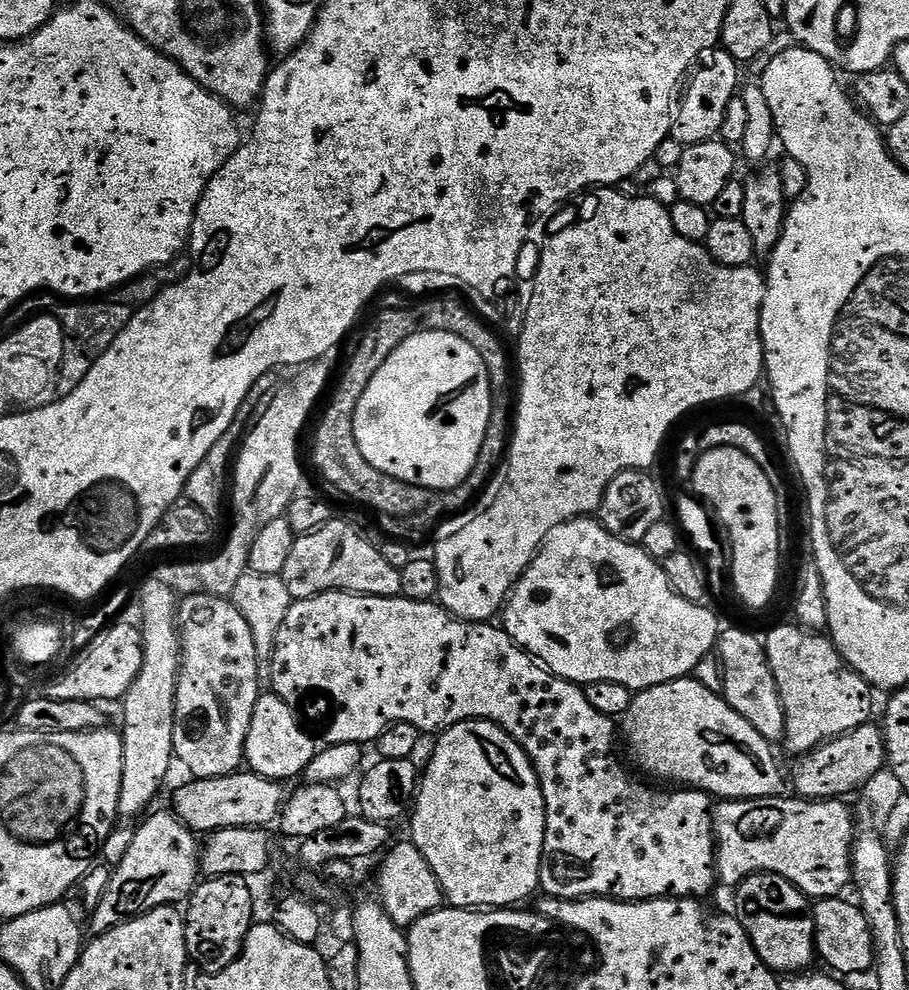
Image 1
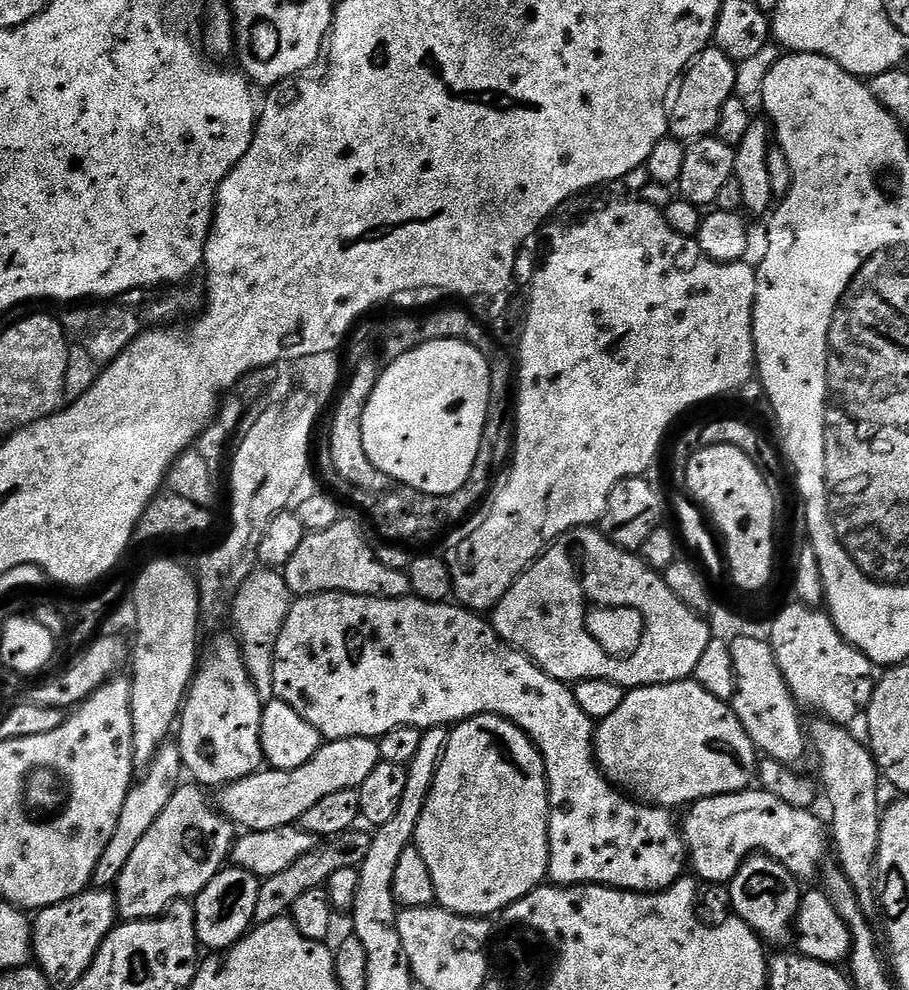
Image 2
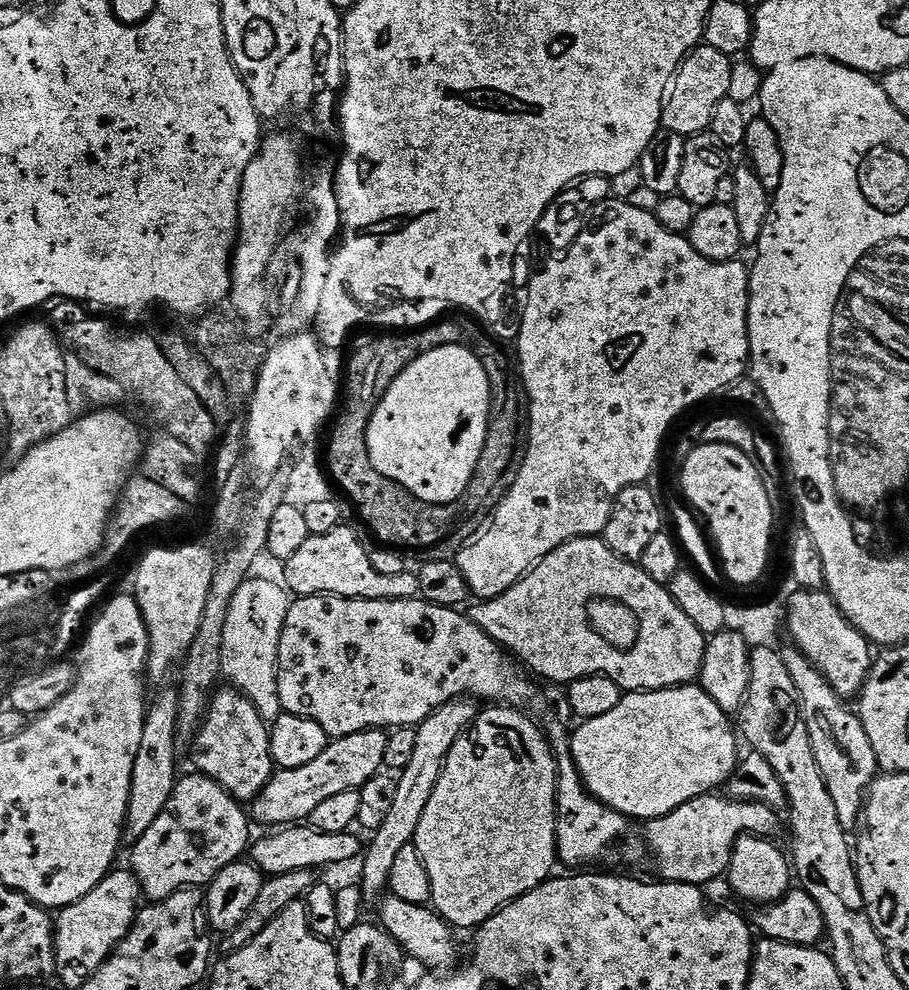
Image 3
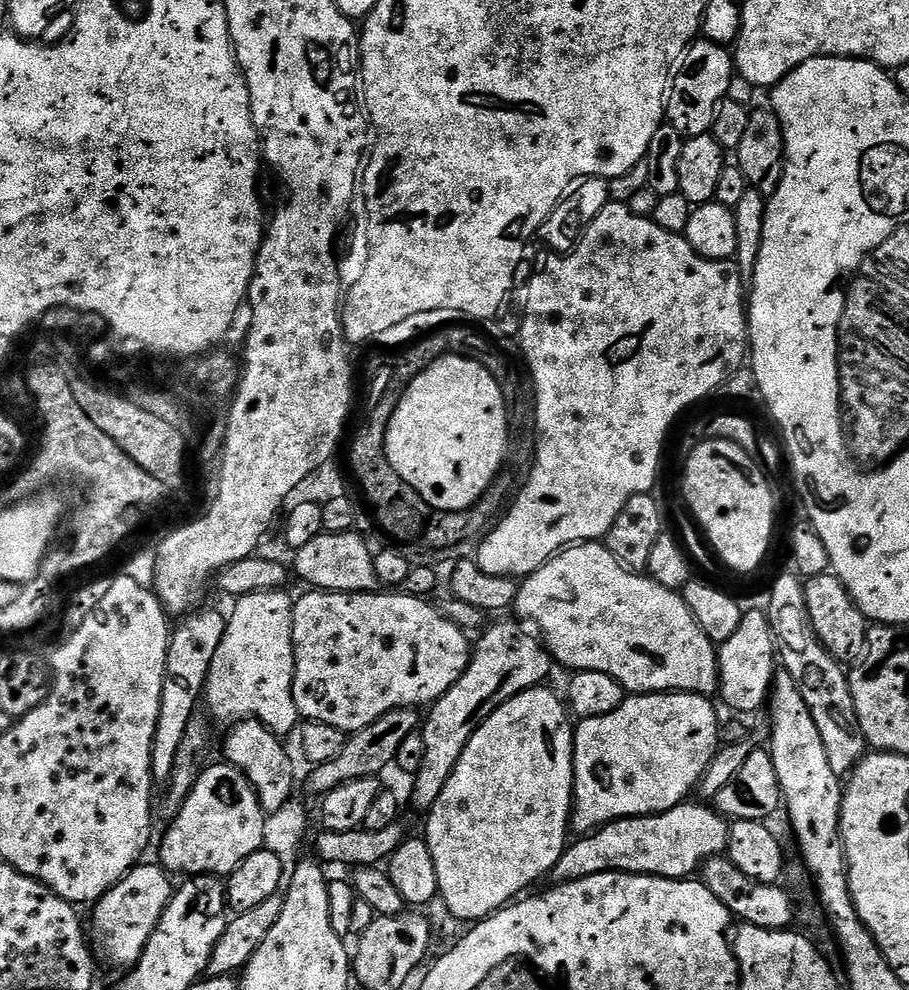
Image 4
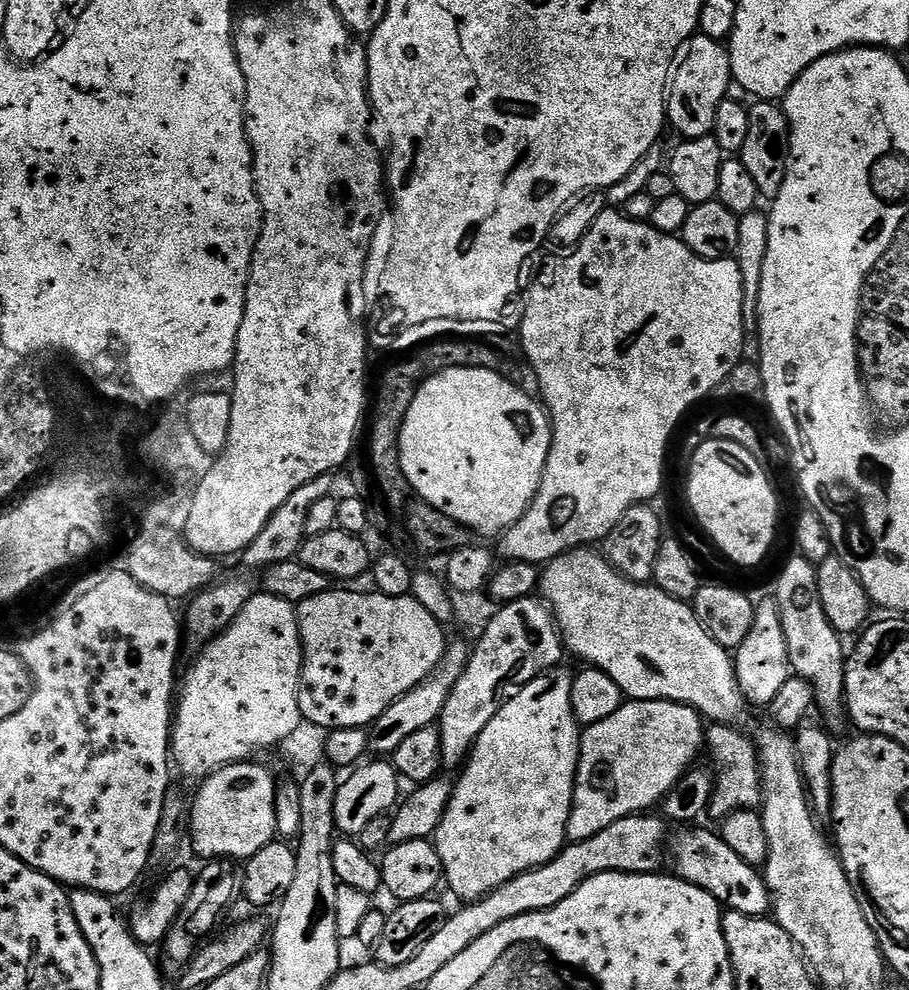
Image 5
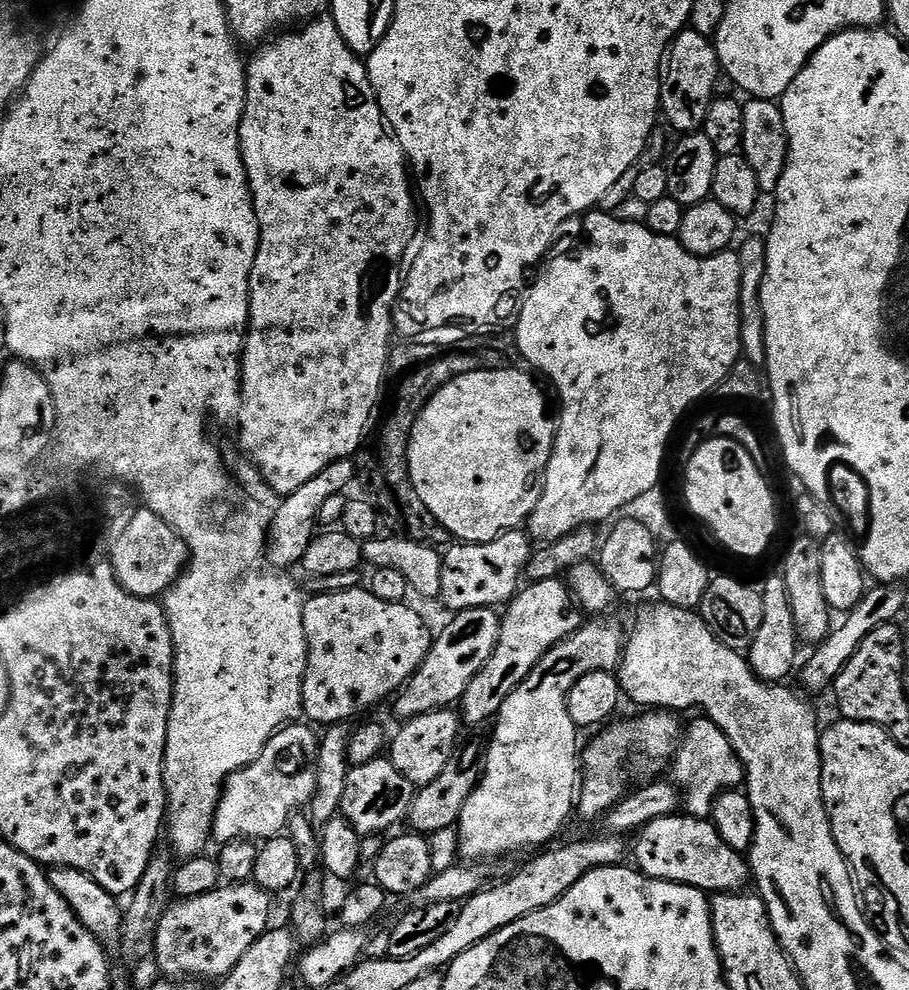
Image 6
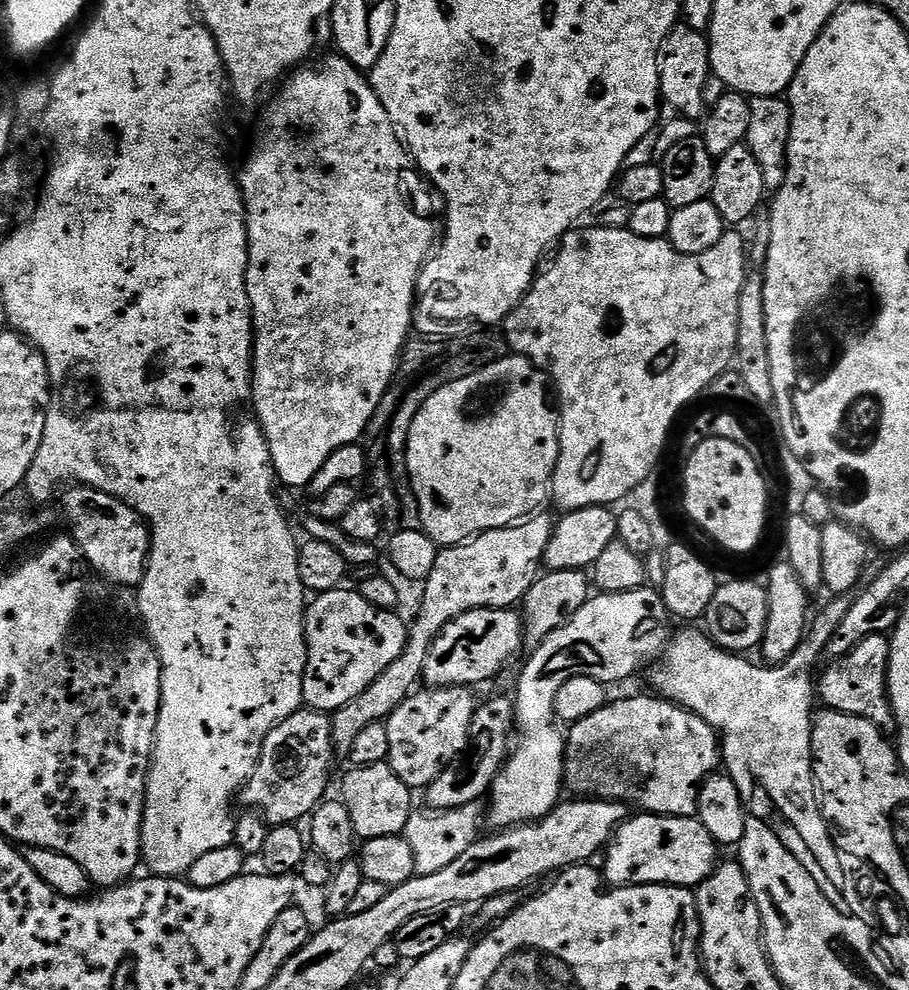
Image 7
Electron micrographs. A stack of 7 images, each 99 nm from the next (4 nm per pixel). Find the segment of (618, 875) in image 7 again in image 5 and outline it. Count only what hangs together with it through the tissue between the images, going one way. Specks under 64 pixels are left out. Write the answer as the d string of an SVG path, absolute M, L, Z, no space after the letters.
M692 826L680 830L676 837L671 837L672 864L675 875L680 879L706 890L727 911L746 914L747 916L767 917L770 912L770 893L764 877L757 865L747 864L715 831L707 832L704 828Z

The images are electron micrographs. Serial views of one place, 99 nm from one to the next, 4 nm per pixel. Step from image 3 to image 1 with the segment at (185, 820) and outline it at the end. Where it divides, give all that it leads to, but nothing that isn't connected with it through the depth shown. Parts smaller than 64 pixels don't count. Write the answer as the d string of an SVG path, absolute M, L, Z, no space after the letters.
M155 812L145 815L139 821L140 828L137 827L134 831L134 842L130 842L126 858L122 858L122 862L113 871L102 898L94 904L96 913L92 916L93 937L122 926L135 916L145 916L156 908L176 906L187 901L201 879L202 844L197 833L190 831L175 812Z

